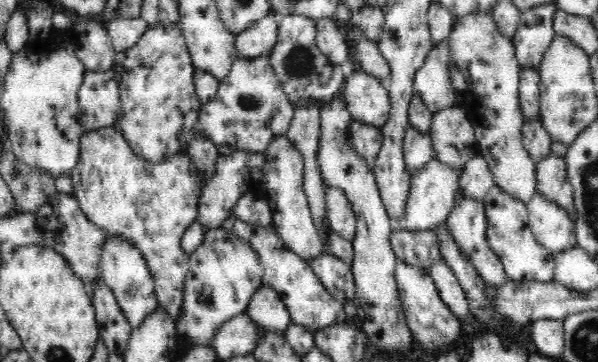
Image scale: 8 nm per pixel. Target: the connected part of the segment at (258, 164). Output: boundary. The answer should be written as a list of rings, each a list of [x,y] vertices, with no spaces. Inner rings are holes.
[[[239,152],[235,153],[231,157],[225,157],[224,154],[218,156],[218,162],[216,162],[216,168],[214,168],[214,176],[205,184],[200,196],[200,214],[204,218],[196,218],[200,224],[204,224],[205,228],[216,228],[218,226],[218,218],[210,216],[214,214],[214,208],[216,212],[220,214],[222,208],[230,210],[231,212],[236,206],[236,202],[244,196],[244,194],[251,191],[251,187],[256,183],[263,183],[265,180],[265,166],[267,164],[267,157],[263,153],[253,154],[252,152]]]

